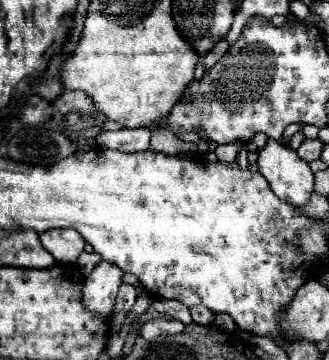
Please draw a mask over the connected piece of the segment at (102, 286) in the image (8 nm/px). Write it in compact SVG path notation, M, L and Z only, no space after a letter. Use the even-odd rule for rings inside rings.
M99 261L85 279L83 305L101 317L111 317L117 289L121 283L123 271L109 261Z

